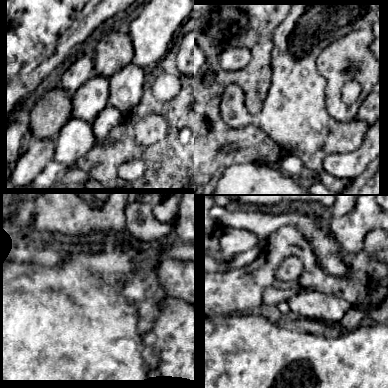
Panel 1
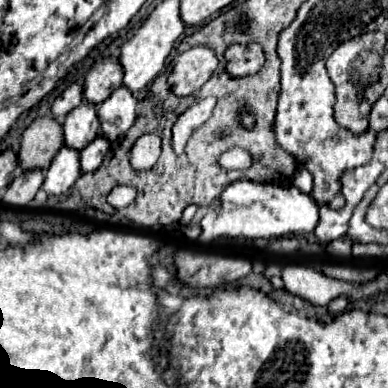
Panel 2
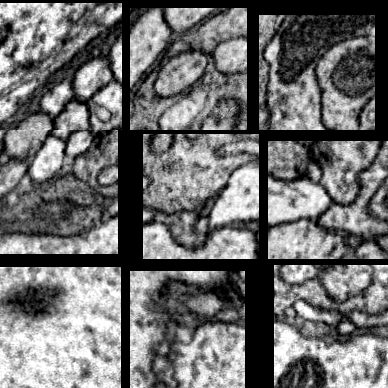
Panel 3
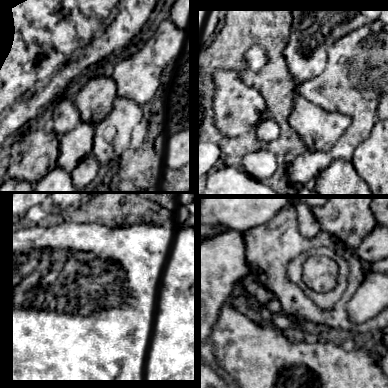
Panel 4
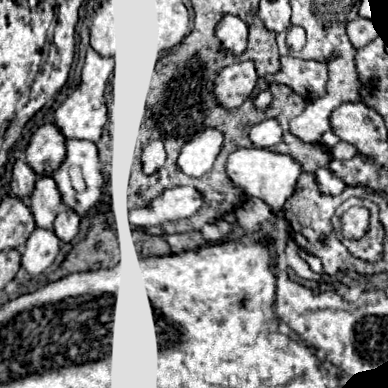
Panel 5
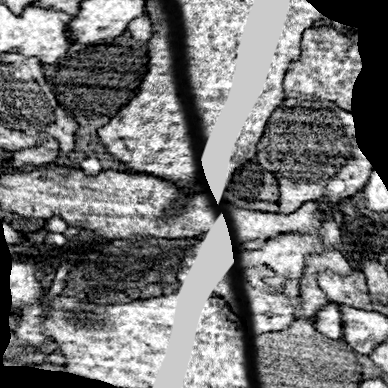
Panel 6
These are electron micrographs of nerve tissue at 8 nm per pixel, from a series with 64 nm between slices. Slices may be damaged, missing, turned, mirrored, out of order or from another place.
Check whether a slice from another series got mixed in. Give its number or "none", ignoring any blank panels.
6

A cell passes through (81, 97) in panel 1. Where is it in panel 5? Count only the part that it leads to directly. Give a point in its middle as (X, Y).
(46, 199)

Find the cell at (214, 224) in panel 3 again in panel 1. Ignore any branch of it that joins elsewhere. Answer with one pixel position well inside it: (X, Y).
(243, 186)

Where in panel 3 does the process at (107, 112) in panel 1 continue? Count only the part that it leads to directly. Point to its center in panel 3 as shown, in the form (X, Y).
(80, 142)

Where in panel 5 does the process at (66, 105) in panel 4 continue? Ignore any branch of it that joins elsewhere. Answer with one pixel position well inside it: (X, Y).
(23, 178)

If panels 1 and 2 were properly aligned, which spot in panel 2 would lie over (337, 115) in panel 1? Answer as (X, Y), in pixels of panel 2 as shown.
(346, 123)

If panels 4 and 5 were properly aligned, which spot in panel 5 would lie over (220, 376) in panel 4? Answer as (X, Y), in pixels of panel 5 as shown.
(297, 353)

